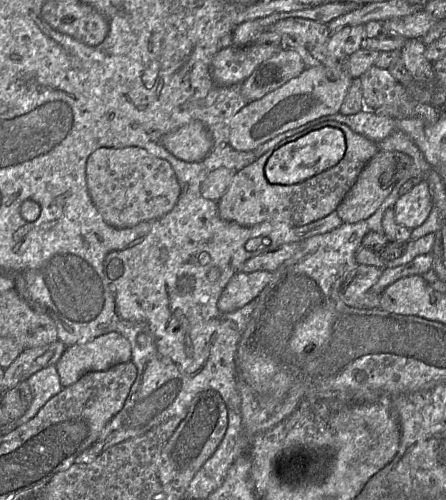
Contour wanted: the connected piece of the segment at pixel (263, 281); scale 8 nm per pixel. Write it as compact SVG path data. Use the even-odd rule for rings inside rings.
M236 272L218 300L221 312L233 312L255 300L271 279L272 272Z

